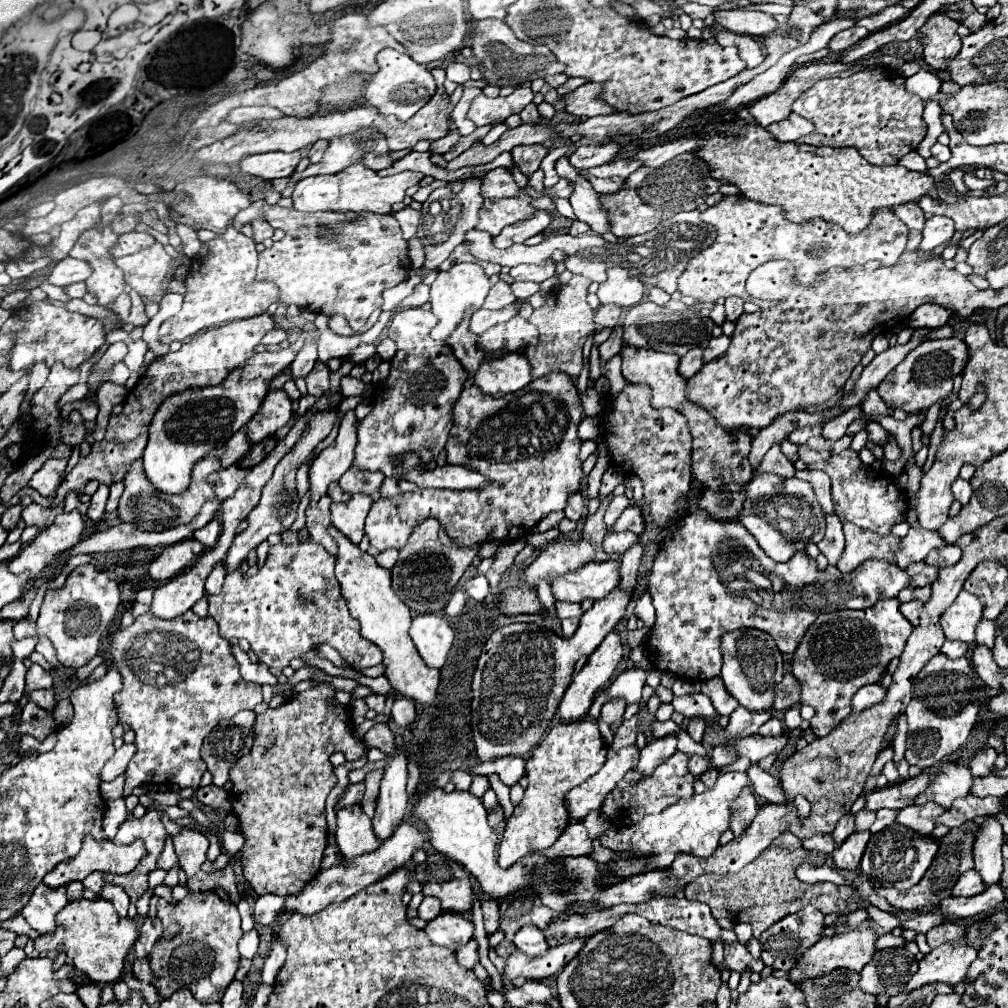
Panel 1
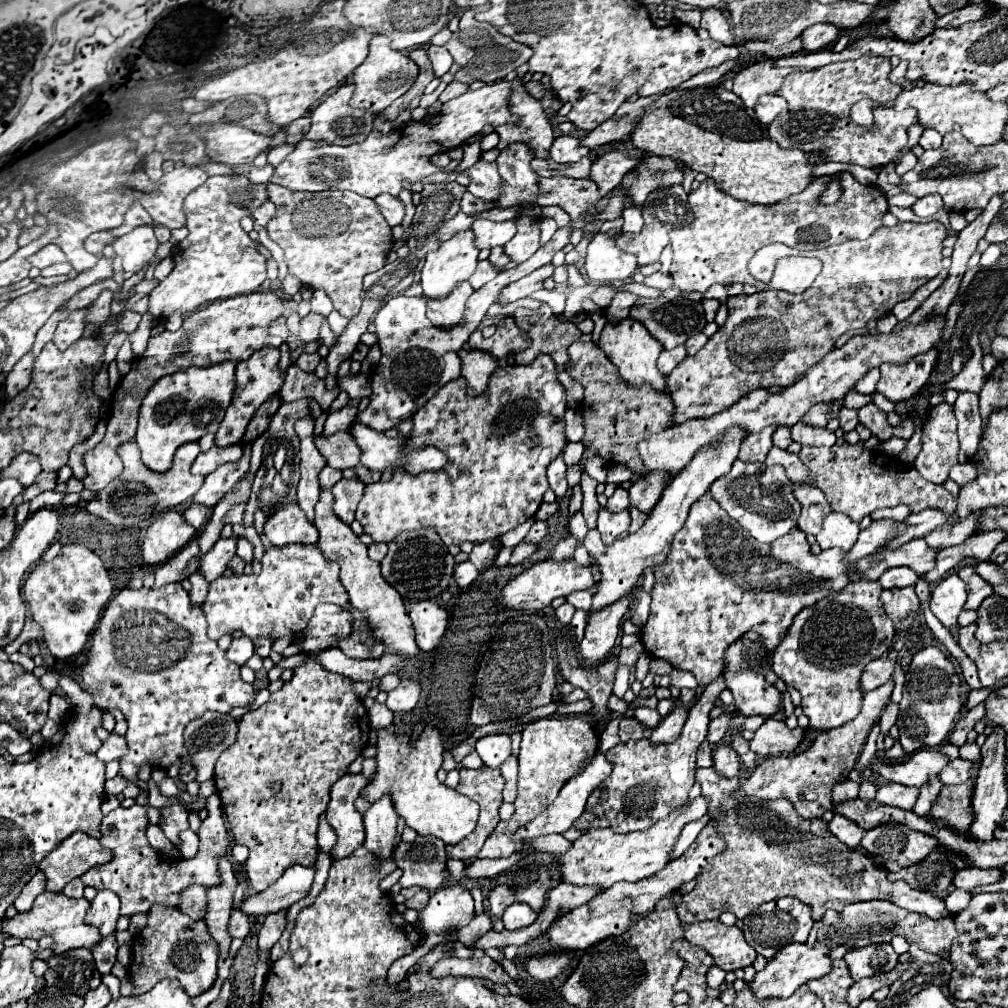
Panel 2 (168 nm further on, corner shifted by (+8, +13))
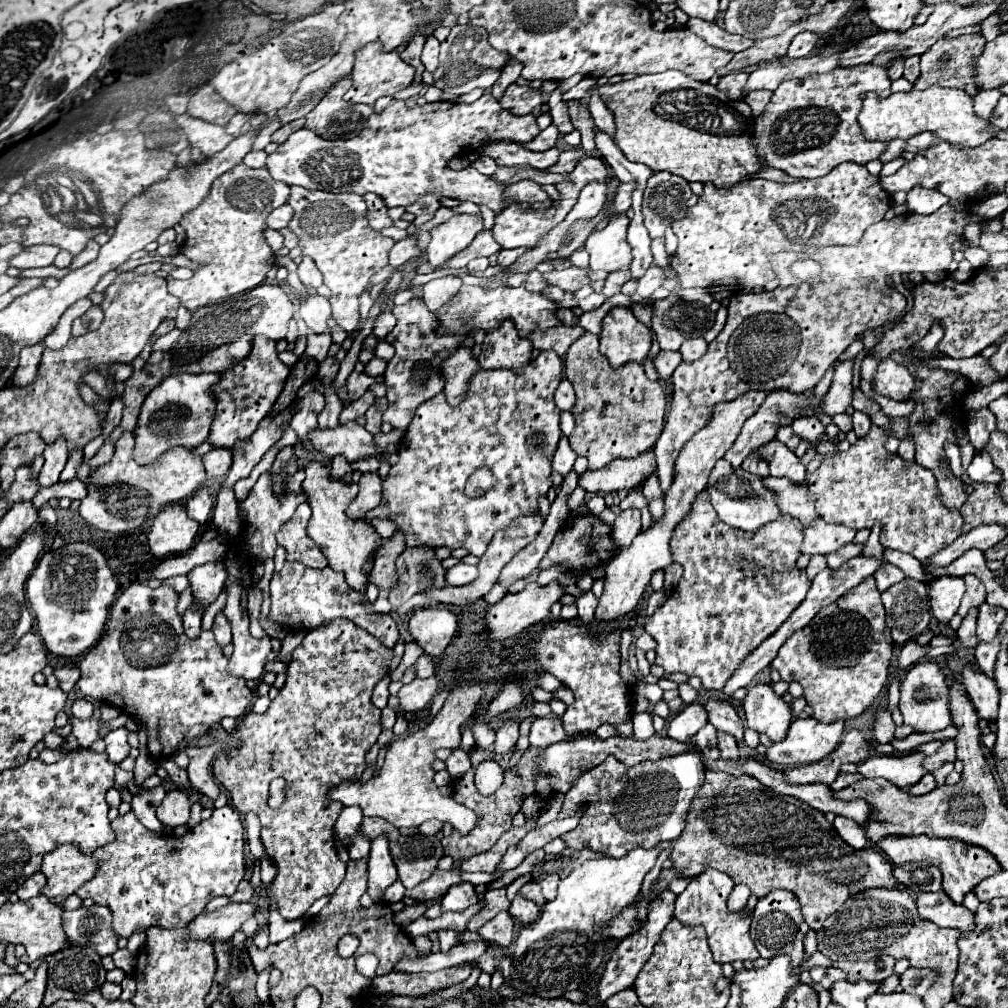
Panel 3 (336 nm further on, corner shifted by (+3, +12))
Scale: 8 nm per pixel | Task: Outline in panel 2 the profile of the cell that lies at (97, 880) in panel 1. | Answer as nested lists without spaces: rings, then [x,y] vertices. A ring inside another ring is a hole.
[[[214,793],[206,799],[206,811],[208,817],[202,821],[202,827],[198,829],[200,837],[200,849],[194,859],[180,859],[180,861],[164,861],[156,849],[150,847],[146,839],[146,827],[148,827],[148,815],[144,805],[132,805],[130,809],[118,807],[112,813],[108,813],[100,826],[100,844],[113,852],[113,859],[106,865],[96,865],[88,869],[80,879],[84,885],[92,885],[94,889],[112,889],[122,899],[122,915],[134,915],[138,911],[148,911],[152,903],[176,907],[178,905],[178,893],[186,889],[192,883],[210,887],[220,883],[218,875],[218,857],[226,853],[230,845],[228,829],[224,823],[224,813],[220,805],[220,797]]]

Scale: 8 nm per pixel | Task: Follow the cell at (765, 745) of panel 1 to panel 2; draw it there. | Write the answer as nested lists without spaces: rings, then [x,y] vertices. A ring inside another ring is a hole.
[[[768,717],[762,727],[754,733],[750,741],[750,749],[762,757],[772,757],[780,753],[792,753],[796,745],[802,741],[804,729],[796,727],[794,731],[786,727],[784,721]]]

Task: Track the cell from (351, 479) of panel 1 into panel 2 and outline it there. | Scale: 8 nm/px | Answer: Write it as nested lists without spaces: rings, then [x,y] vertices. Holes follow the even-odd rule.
[[[338,432],[330,437],[316,437],[318,451],[334,469],[354,469],[360,463],[360,447],[349,432]]]

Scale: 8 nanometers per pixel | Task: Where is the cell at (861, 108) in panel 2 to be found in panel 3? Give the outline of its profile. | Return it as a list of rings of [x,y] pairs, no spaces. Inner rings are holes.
[[[931,86],[927,90],[909,90],[897,92],[889,98],[879,98],[877,94],[865,94],[863,106],[857,122],[861,124],[861,132],[865,140],[881,140],[889,142],[893,138],[911,138],[921,132],[931,132],[945,142],[975,148],[991,138],[989,132],[983,132],[989,122],[975,116],[973,98],[969,98],[963,90]]]

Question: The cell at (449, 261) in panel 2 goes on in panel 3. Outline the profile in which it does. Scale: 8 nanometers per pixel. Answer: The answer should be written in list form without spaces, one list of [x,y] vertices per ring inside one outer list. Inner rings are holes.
[[[457,214],[453,218],[449,218],[447,222],[435,226],[431,230],[431,242],[427,246],[427,260],[429,260],[429,264],[435,266],[435,268],[441,268],[453,254],[457,254],[459,250],[467,248],[481,230],[483,230],[483,220],[481,220],[479,214]]]

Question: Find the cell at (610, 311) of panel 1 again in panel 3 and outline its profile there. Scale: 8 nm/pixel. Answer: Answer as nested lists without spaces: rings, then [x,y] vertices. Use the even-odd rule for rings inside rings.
[[[621,268],[621,270],[613,272],[613,274],[609,274],[609,278],[605,280],[603,294],[605,294],[607,298],[609,298],[609,296],[615,296],[627,280],[629,280],[629,270],[627,270],[627,268]]]

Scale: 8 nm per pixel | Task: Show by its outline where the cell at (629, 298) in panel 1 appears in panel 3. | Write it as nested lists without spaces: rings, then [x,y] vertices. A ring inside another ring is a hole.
[[[615,214],[607,222],[605,228],[595,230],[587,242],[585,250],[589,252],[589,268],[591,270],[619,270],[623,266],[629,266],[631,246],[627,244],[627,226],[629,218],[625,214]]]

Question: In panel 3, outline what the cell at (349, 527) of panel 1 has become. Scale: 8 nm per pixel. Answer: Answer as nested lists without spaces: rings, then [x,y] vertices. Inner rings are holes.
[[[361,474],[359,494],[347,508],[349,518],[363,518],[381,502],[381,478],[377,474]]]

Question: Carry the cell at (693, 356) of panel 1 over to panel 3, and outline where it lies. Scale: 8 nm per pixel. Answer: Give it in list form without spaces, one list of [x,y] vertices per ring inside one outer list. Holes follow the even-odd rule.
[[[661,350],[661,352],[655,356],[655,360],[653,360],[659,378],[661,378],[661,380],[667,380],[667,378],[673,374],[673,370],[681,364],[681,360],[683,360],[683,358],[681,358],[679,352],[663,352],[663,350]]]

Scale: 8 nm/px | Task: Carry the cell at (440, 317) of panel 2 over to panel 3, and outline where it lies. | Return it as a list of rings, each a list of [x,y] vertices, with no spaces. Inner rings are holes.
[[[451,274],[441,276],[423,286],[423,302],[431,312],[435,312],[443,304],[447,304],[459,292],[459,288],[461,288],[461,278]]]

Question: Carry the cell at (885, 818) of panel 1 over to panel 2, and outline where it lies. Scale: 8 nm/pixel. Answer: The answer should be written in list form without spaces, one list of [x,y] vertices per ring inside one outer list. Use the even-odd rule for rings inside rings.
[[[886,783],[878,787],[878,793],[876,793],[876,801],[880,801],[882,805],[894,805],[900,809],[912,809],[912,805],[916,803],[916,797],[918,797],[916,787],[904,787],[896,783]]]

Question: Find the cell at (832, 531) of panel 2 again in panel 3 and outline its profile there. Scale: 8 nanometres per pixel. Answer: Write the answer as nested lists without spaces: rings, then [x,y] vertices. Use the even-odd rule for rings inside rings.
[[[821,518],[813,522],[813,526],[803,528],[803,544],[801,554],[829,554],[837,548],[849,544],[855,536],[855,530],[843,524],[827,524]]]

